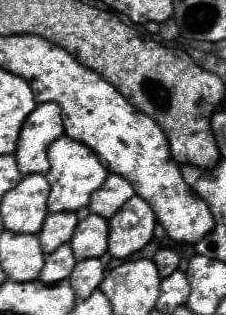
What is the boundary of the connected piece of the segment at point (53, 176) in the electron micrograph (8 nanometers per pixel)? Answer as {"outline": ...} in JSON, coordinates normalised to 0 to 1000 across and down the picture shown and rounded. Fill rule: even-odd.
{"outline":[[[288,425],[261,432],[208,483],[217,502],[217,546],[199,552],[208,578],[226,584],[226,610],[217,610],[217,635],[208,635],[208,660],[217,673],[270,673],[270,667],[350,667],[367,654],[394,648],[394,622],[403,610],[420,610],[438,590],[456,590],[465,565],[473,565],[473,533],[447,527],[447,514],[429,508],[420,483],[394,463],[367,463],[358,451],[332,451],[314,438],[296,438]]]}

